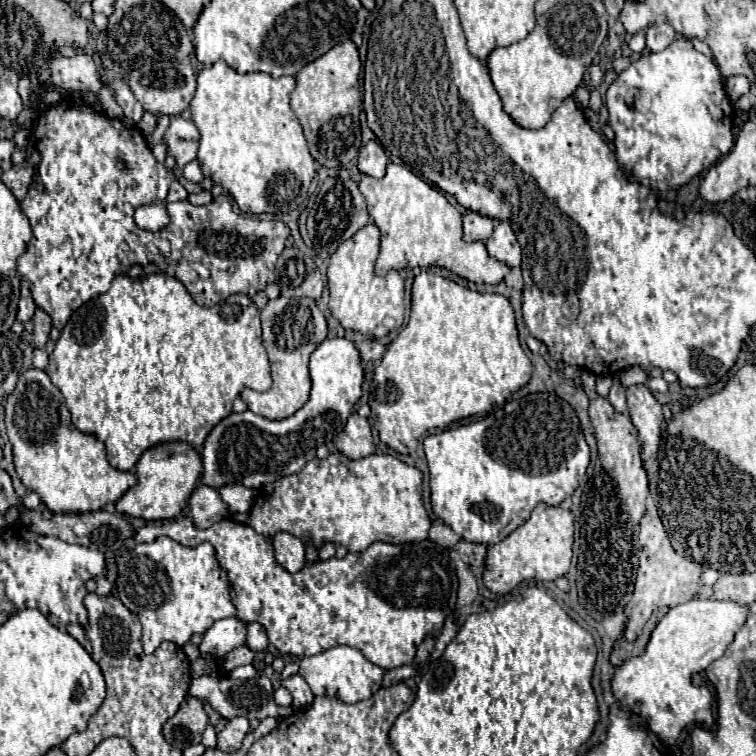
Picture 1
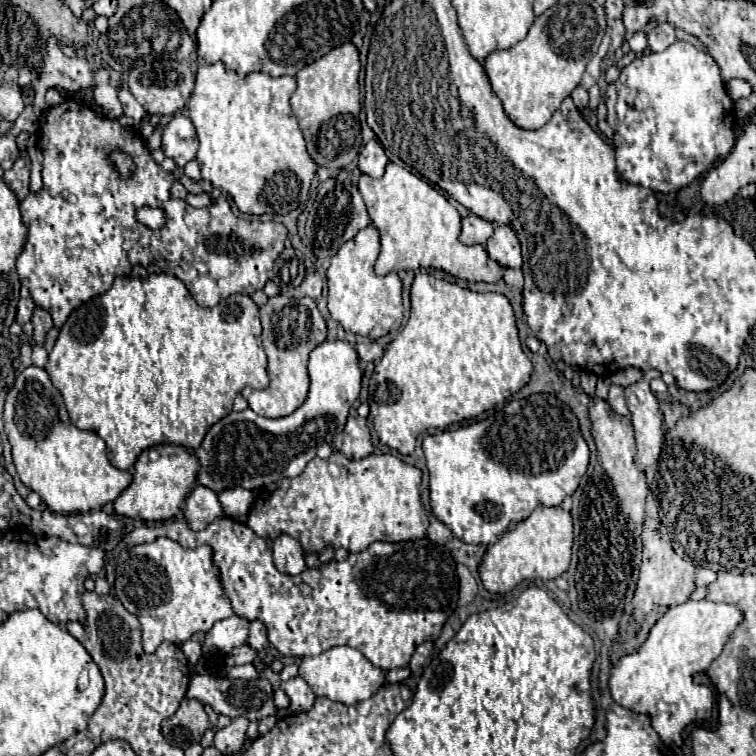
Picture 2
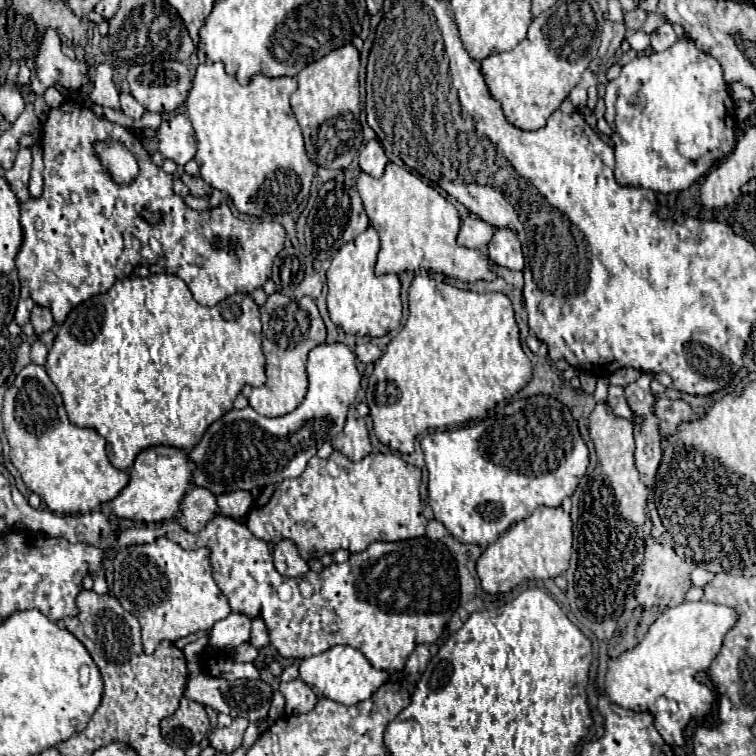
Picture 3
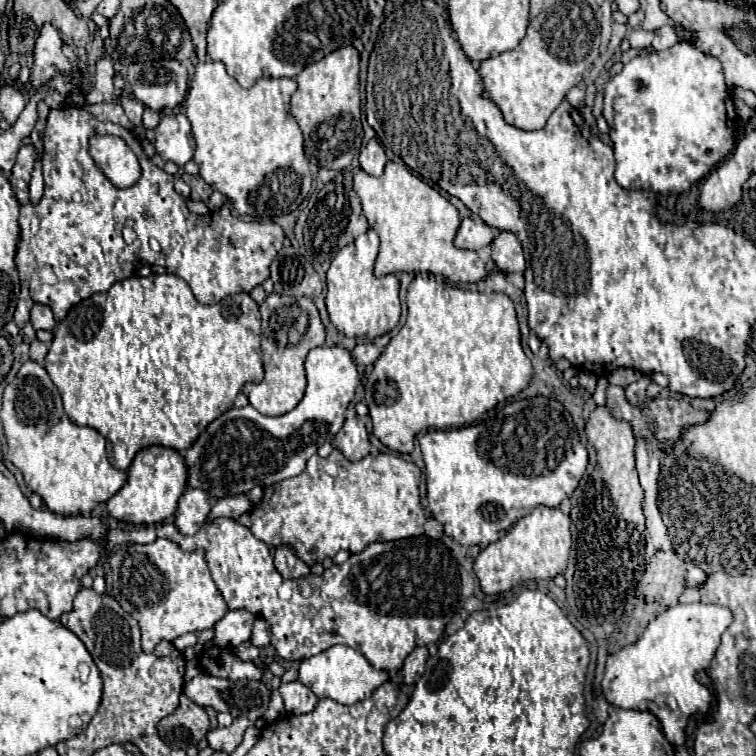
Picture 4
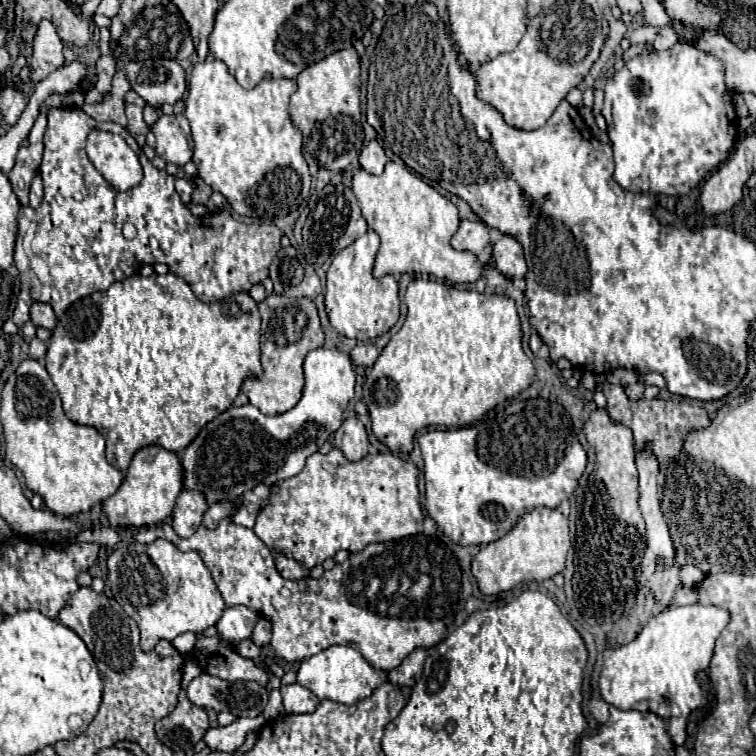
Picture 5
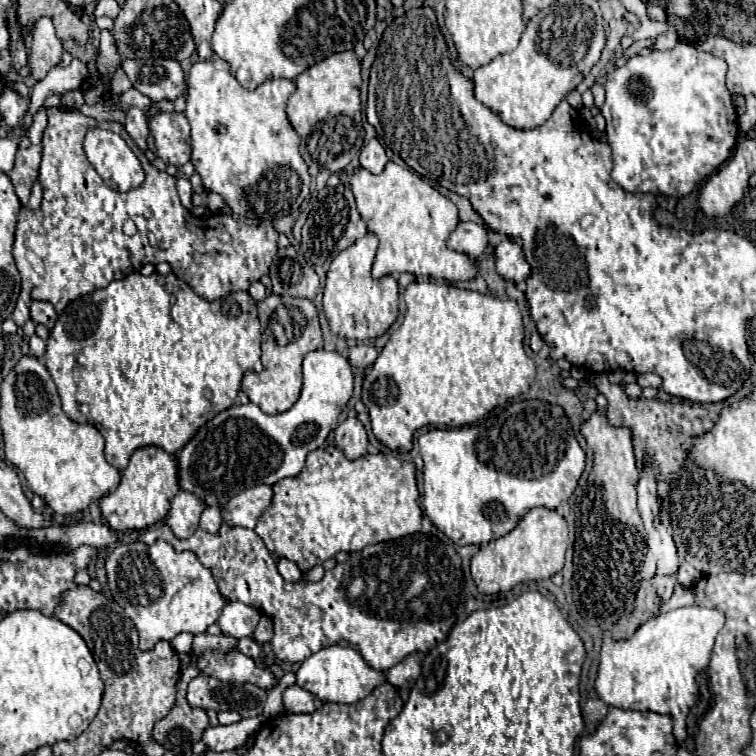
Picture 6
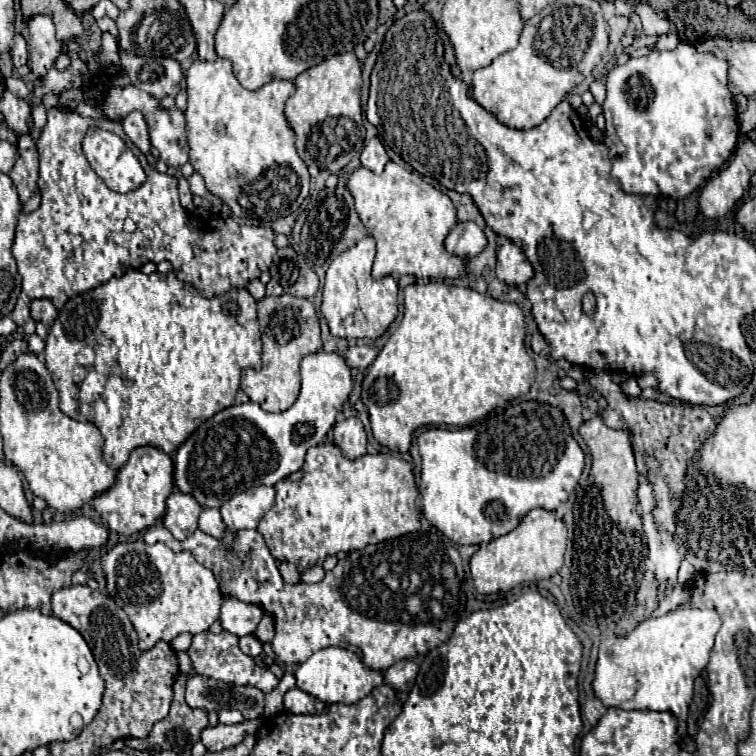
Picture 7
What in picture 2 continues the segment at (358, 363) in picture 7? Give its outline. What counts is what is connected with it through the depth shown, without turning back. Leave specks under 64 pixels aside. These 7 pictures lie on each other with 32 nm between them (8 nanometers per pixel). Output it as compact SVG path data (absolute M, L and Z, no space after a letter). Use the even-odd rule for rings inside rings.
M366 340L366 342L360 342L356 344L356 352L360 356L360 360L364 362L374 362L374 360L380 360L382 354L384 354L384 348L374 342L374 340Z

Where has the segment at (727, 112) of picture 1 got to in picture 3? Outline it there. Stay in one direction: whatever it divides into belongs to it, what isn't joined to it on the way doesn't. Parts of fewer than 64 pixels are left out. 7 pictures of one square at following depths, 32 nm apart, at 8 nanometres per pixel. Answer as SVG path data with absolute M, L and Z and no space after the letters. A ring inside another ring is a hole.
M678 40L664 52L650 52L626 64L620 76L606 86L606 122L614 130L612 142L616 152L616 180L628 186L650 188L670 194L686 190L704 176L718 160L732 152L734 138L734 102L722 78L718 60L698 50L694 42Z

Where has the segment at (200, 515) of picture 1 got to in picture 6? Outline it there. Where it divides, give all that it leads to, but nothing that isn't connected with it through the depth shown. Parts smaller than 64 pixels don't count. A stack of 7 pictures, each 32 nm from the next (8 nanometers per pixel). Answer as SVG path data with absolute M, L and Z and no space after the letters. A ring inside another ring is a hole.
M180 490L172 500L172 508L166 524L172 528L172 532L178 538L188 538L198 528L200 514L204 510L206 510L206 504L194 492Z

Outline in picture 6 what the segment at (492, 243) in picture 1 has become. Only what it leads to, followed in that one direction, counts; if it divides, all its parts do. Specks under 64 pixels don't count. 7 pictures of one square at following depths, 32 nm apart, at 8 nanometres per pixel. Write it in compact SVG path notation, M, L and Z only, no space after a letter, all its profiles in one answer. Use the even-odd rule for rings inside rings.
M506 238L500 244L496 244L494 258L496 258L496 270L502 278L514 280L514 282L528 278L530 266L524 258L522 248L512 238Z

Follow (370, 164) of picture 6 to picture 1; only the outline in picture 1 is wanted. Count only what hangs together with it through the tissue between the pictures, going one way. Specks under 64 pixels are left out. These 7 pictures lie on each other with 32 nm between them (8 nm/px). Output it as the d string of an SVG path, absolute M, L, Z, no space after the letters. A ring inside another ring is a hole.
M370 140L370 142L366 142L360 148L360 154L358 154L358 170L362 174L368 174L372 178L382 178L386 174L388 162L390 162L388 156L384 154L382 146L376 140Z

